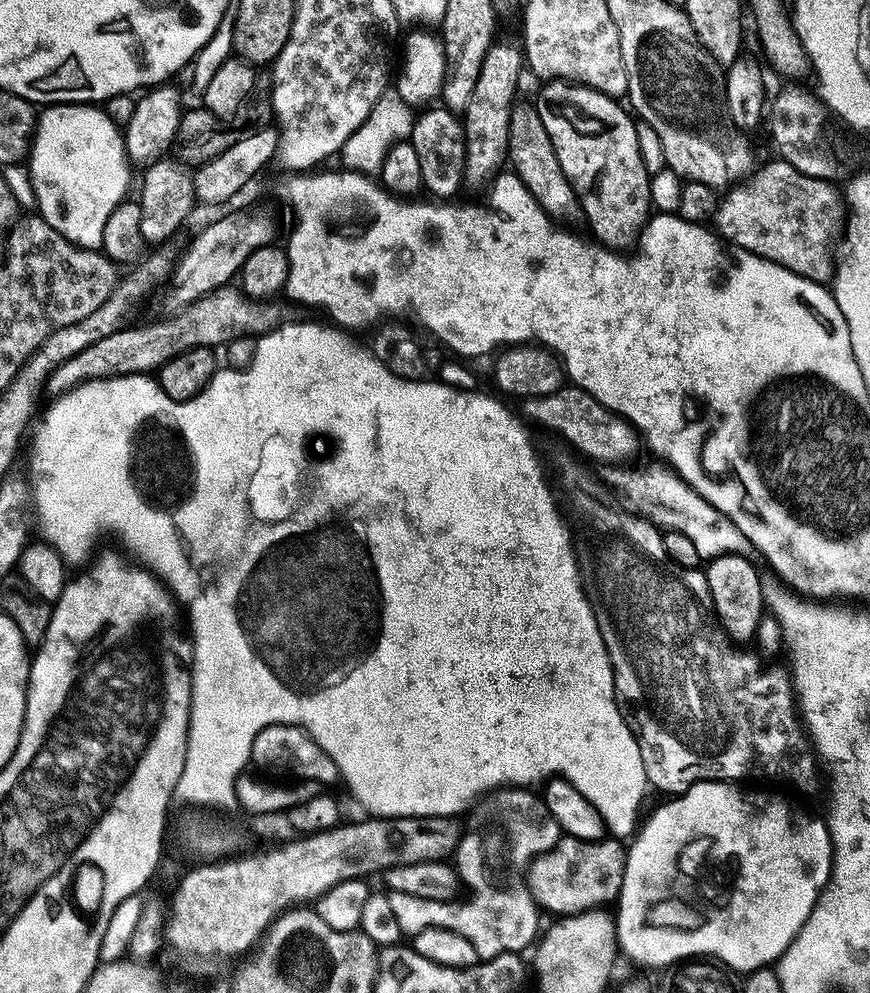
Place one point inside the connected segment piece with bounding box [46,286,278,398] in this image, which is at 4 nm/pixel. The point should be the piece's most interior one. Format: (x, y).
(225, 314)

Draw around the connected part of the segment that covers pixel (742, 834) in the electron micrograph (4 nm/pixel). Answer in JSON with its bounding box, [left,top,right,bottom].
[614,780,832,974]

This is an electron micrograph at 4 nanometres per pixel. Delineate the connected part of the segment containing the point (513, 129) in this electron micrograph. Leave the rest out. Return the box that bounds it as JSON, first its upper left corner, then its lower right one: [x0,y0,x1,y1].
[507,102,582,222]

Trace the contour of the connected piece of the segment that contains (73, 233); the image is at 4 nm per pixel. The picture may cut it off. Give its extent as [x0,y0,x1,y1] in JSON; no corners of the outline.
[26,104,132,249]

